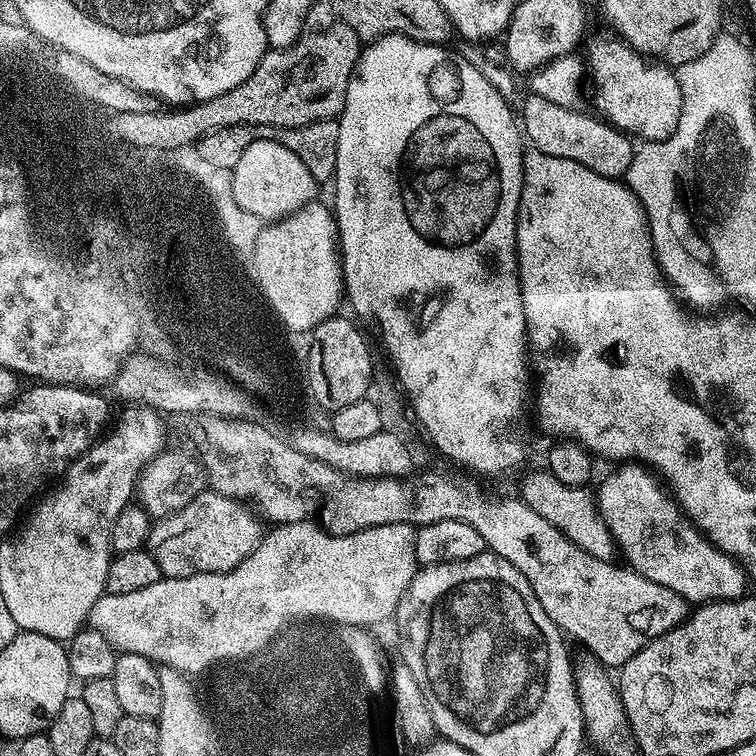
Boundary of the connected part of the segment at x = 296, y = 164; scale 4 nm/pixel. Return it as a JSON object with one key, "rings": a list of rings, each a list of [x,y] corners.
{"rings":[[[255,140],[242,150],[242,158],[231,168],[233,174],[233,194],[238,206],[249,211],[262,222],[275,222],[305,208],[317,199],[318,185],[314,174],[306,170],[306,162],[294,154],[294,150],[286,150],[273,140]]]}

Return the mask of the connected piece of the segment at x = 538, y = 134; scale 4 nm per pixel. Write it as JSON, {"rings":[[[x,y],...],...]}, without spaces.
{"rings":[[[528,94],[518,116],[522,121],[523,135],[535,151],[554,158],[570,158],[570,162],[578,162],[594,170],[594,174],[602,174],[611,180],[627,177],[634,151],[633,141],[620,129],[613,128],[607,119],[599,115],[587,116],[580,108],[558,106],[558,102],[549,102],[535,94]]]}

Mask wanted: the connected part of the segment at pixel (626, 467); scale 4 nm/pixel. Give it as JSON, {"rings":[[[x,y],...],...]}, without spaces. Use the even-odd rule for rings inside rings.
{"rings":[[[628,462],[617,468],[620,469],[610,473],[600,484],[598,507],[600,517],[604,519],[612,535],[613,545],[618,549],[619,555],[621,552],[625,556],[623,559],[627,567],[634,568],[638,574],[650,578],[650,582],[658,582],[674,590],[679,596],[696,606],[718,600],[738,600],[745,595],[746,573],[744,569],[721,548],[715,548],[696,529],[696,525],[681,512],[679,504],[665,491],[661,481],[647,467],[636,462]]]}

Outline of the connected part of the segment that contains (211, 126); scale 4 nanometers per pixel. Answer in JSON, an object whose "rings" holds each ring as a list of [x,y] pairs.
{"rings":[[[318,2],[306,14],[306,22],[302,26],[302,34],[289,48],[277,48],[265,52],[264,57],[254,66],[254,74],[242,82],[242,86],[234,86],[234,90],[226,90],[226,94],[218,94],[218,98],[197,100],[195,104],[179,107],[179,116],[196,116],[196,132],[194,136],[200,138],[202,134],[210,134],[214,130],[222,130],[226,126],[242,126],[243,124],[257,124],[258,126],[274,126],[275,128],[304,128],[314,122],[335,120],[346,102],[346,90],[350,78],[356,71],[356,63],[360,61],[362,41],[360,35],[326,2]]]}

